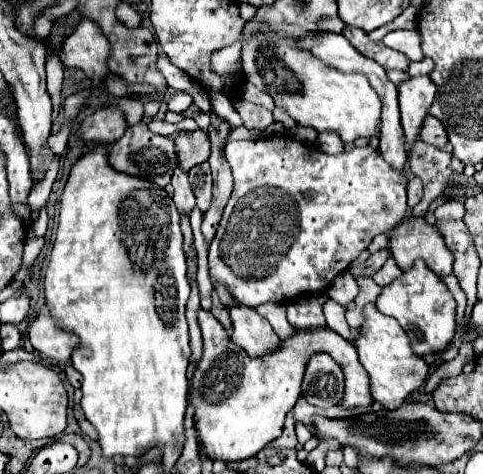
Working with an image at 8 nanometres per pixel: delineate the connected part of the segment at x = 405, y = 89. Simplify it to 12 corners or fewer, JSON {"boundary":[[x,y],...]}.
{"boundary":[[430,77],[398,85],[400,115],[408,147],[418,139],[434,101]]}

